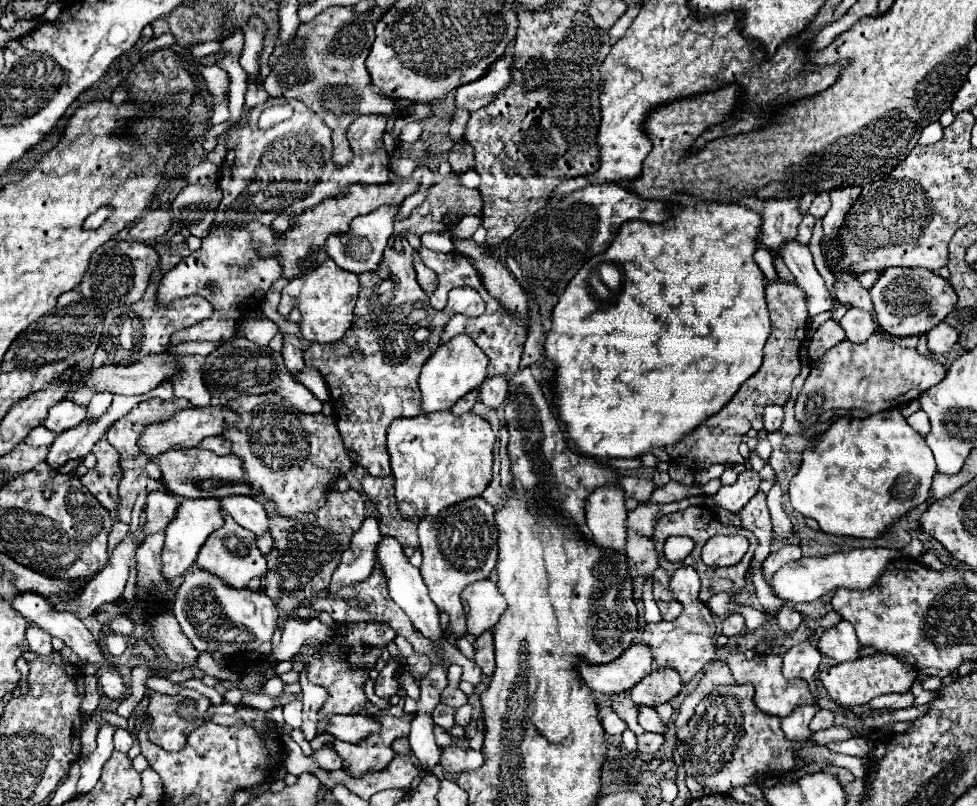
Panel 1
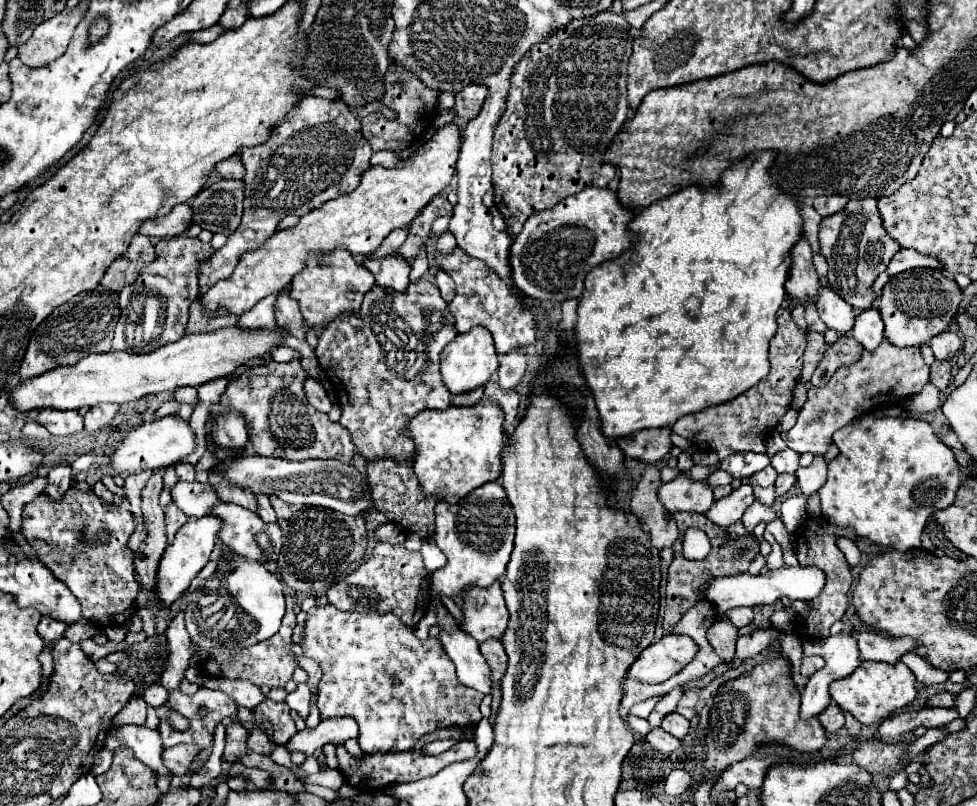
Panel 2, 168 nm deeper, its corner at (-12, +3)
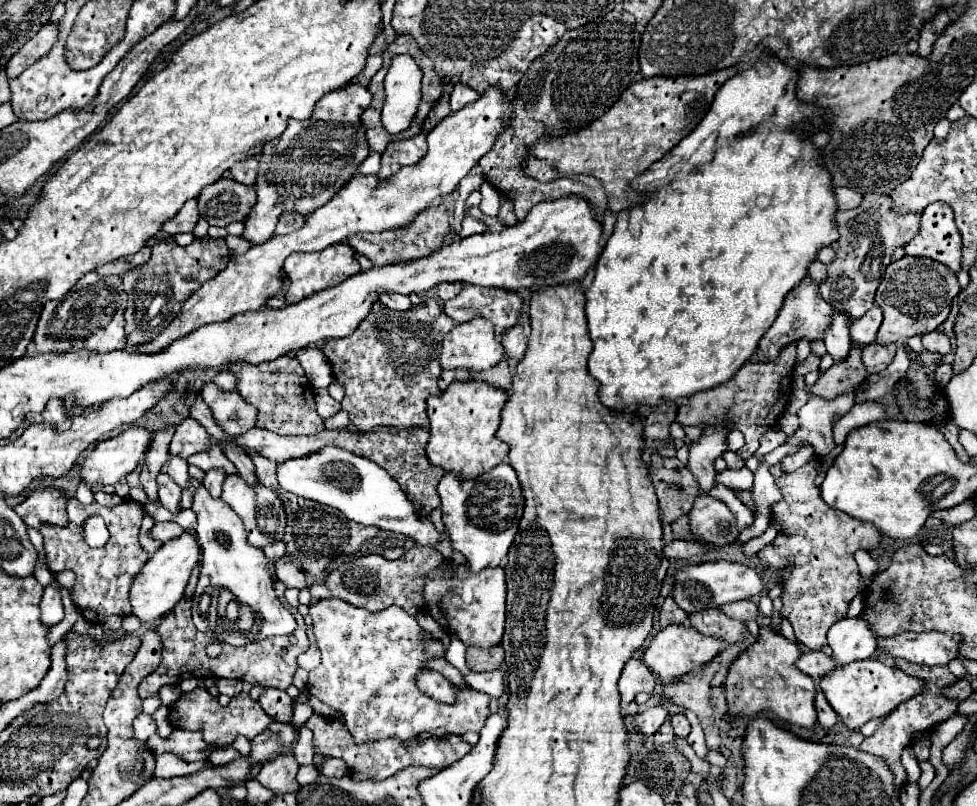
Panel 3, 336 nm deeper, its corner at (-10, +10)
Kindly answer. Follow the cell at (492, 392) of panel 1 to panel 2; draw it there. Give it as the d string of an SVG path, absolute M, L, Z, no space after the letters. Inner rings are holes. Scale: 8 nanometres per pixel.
M511 350L505 356L499 356L497 382L501 388L515 388L525 374L525 350Z

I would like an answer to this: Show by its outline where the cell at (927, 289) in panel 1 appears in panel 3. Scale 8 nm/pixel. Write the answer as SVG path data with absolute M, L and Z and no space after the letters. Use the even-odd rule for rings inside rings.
M903 257L891 263L879 283L875 303L883 309L883 323L877 333L881 345L905 341L913 335L935 331L949 315L951 301L961 291L955 273L939 261L923 257Z

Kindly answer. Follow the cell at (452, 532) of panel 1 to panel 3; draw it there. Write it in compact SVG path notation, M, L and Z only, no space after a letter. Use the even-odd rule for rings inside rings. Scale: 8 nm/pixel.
M501 463L477 479L459 481L453 473L447 473L437 485L441 497L443 525L451 541L451 547L465 557L469 571L481 571L485 567L497 567L505 561L509 545L519 527L523 515L523 495L519 479L509 463Z

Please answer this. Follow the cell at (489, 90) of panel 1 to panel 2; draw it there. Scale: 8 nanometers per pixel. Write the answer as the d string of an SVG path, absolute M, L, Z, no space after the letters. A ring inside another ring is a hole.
M477 84L465 86L461 92L455 94L455 114L463 120L473 120L483 108L485 94L487 94L485 86L477 86Z

